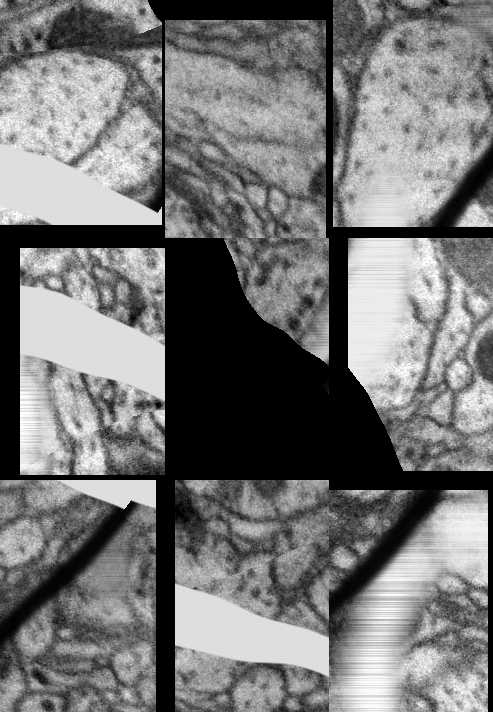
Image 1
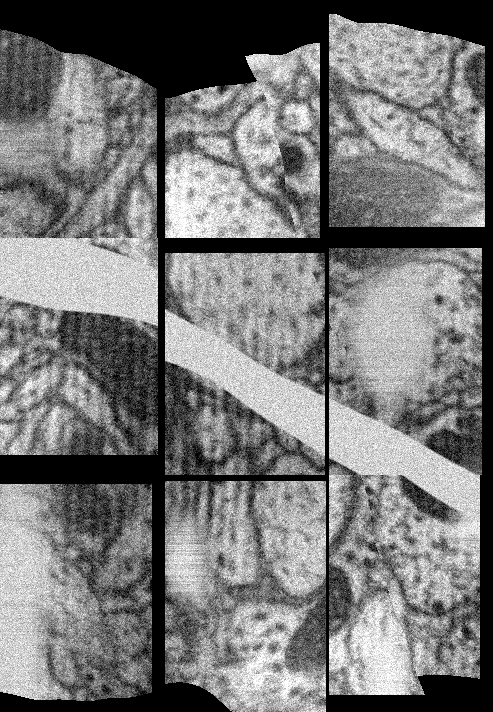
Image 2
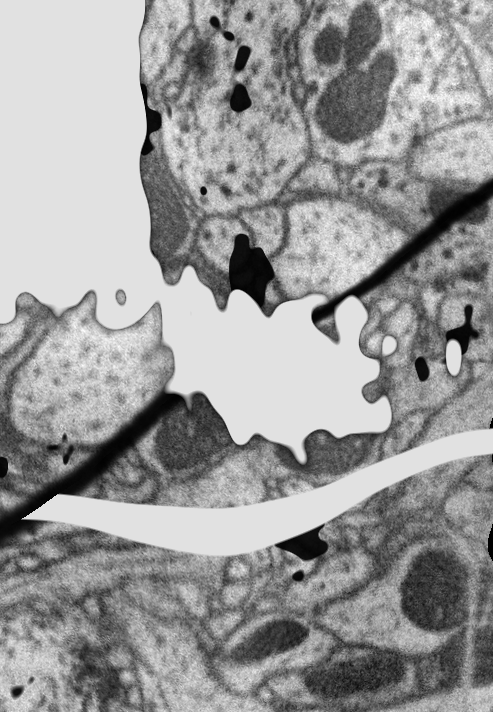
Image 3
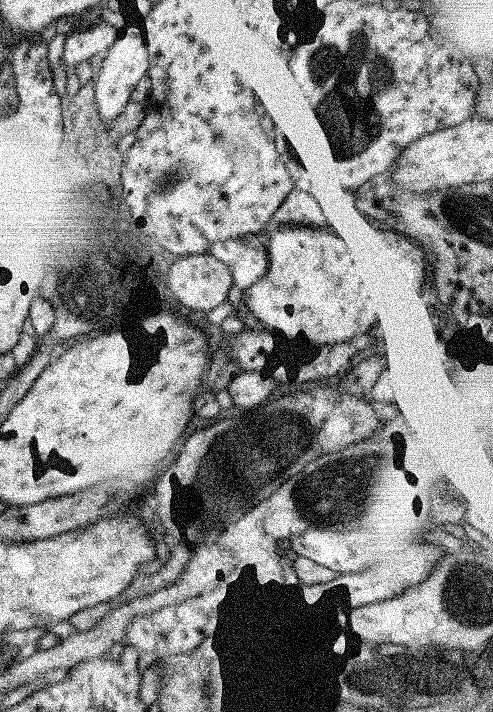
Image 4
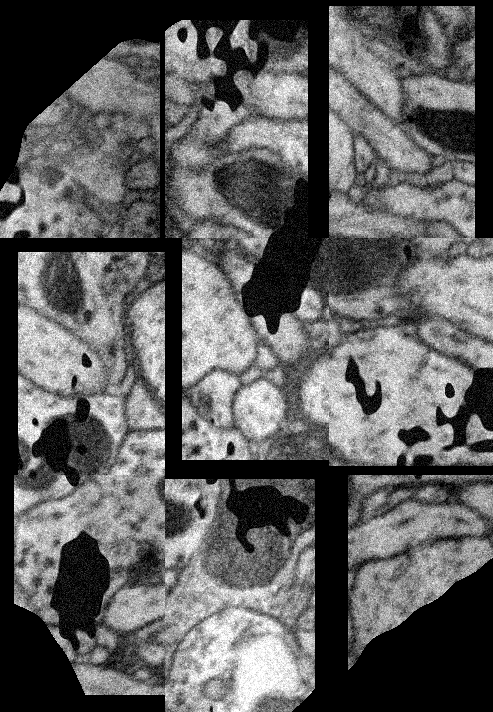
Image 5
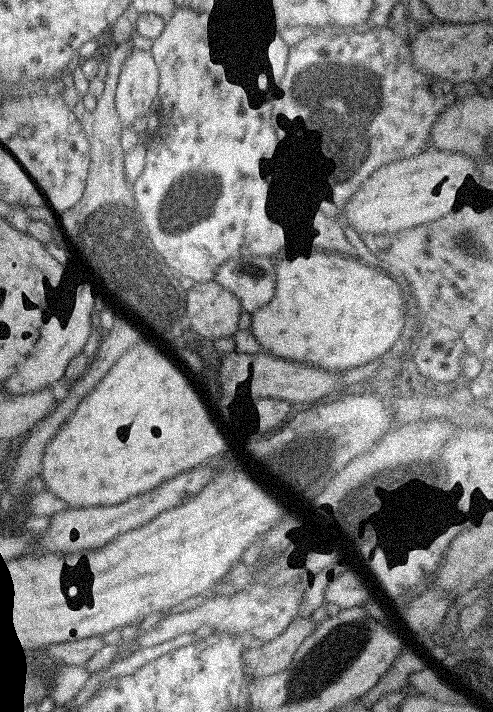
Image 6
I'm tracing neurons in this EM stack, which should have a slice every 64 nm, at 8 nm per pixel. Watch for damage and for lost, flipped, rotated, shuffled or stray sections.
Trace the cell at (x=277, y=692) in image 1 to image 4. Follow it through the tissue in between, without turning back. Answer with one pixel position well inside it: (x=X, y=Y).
(x=202, y=282)

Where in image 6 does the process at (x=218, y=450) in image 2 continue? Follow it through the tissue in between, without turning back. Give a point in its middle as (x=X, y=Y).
(x=264, y=414)

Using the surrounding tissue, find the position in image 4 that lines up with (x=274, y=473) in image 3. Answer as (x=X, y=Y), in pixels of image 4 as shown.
(x=291, y=531)

